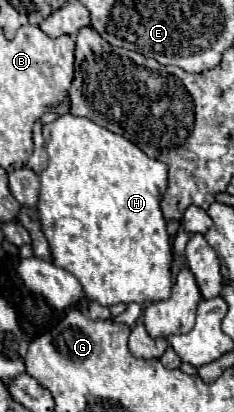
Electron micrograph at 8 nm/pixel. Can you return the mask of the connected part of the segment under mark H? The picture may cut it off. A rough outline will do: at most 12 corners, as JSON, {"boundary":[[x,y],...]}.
{"boundary":[[46,126],[52,262],[102,304],[170,296],[166,164]]}

